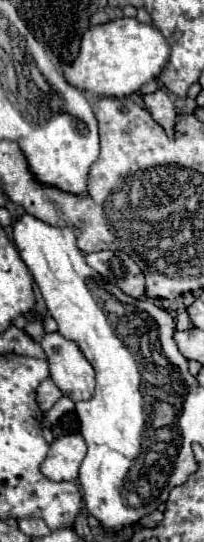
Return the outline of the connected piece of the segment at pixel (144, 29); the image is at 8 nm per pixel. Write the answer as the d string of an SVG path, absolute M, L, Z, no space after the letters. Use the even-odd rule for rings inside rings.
M114 19L104 25L90 27L82 37L82 47L72 65L62 63L64 77L70 85L104 97L128 97L144 83L158 79L170 61L170 43L152 25L138 19Z

